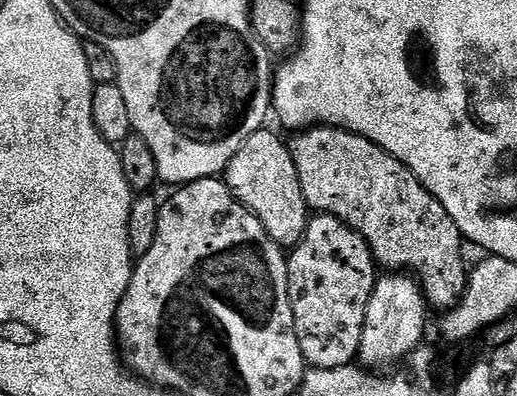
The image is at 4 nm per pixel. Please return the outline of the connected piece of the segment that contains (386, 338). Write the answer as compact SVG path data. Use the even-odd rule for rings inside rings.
M407 273L380 274L365 309L358 362L367 369L391 369L402 364L414 351L420 350L419 342L427 331L427 311L429 304L423 298L418 279Z

